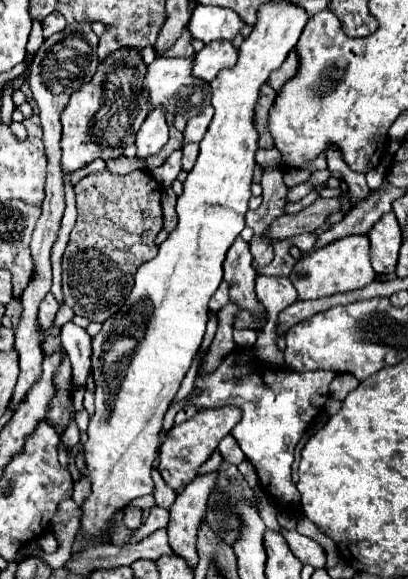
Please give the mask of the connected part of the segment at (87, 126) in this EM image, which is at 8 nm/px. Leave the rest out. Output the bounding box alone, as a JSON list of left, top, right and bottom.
[62,50,148,172]

